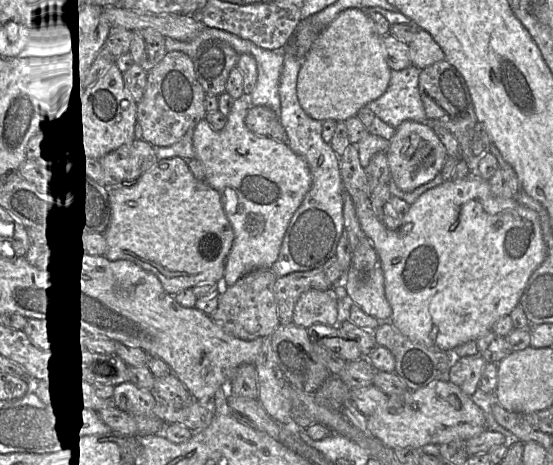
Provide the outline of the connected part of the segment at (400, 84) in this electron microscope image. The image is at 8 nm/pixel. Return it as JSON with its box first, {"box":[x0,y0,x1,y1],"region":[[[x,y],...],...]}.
{"box":[365,65,430,129],"region":[[[413,65],[392,70],[387,90],[365,107],[395,129],[405,120],[430,126],[419,91],[420,73]]]}

